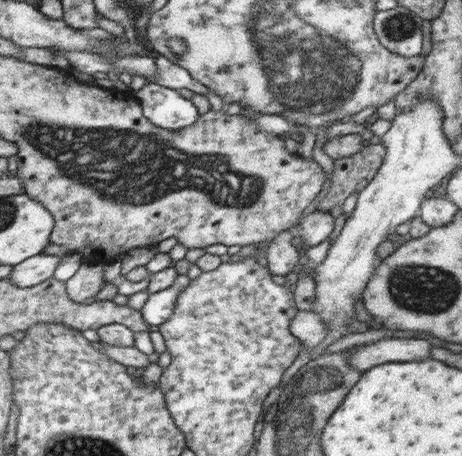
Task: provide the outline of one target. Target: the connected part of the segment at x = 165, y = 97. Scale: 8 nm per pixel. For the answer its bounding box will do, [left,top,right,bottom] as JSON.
[134,81,199,130]

